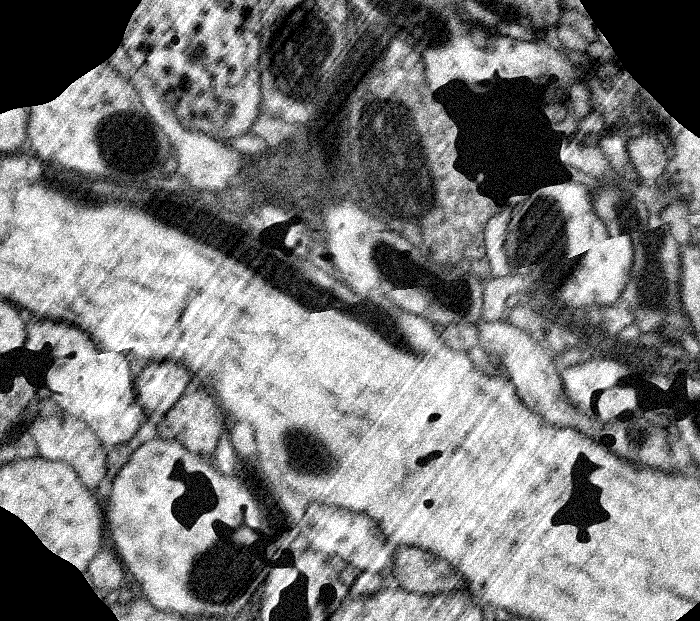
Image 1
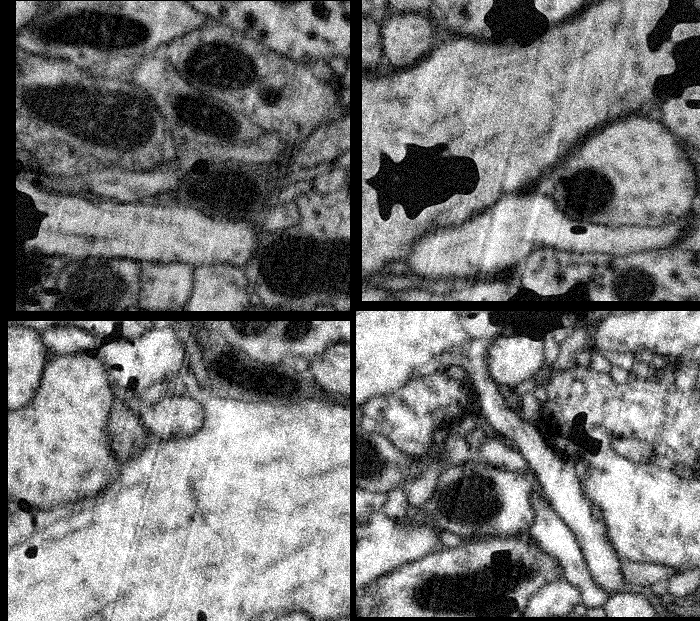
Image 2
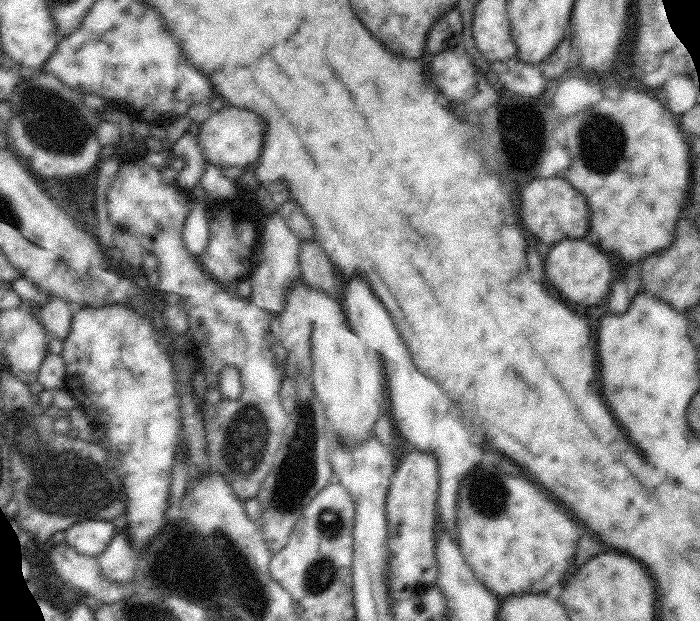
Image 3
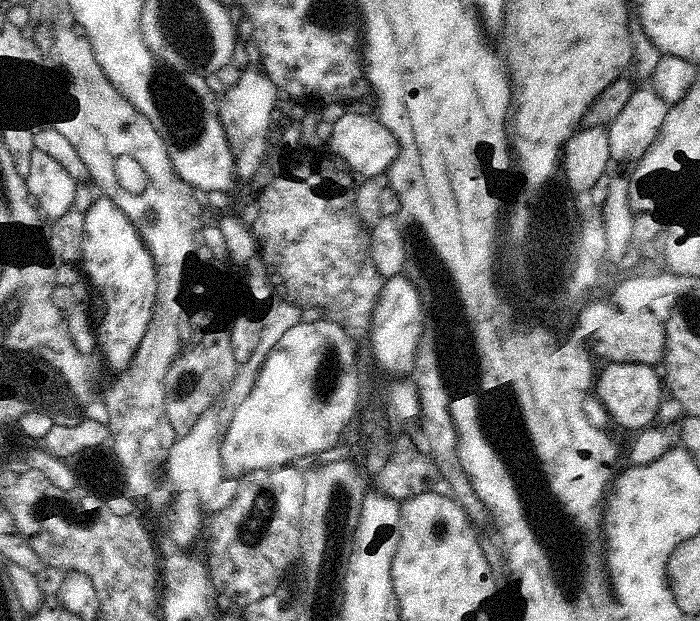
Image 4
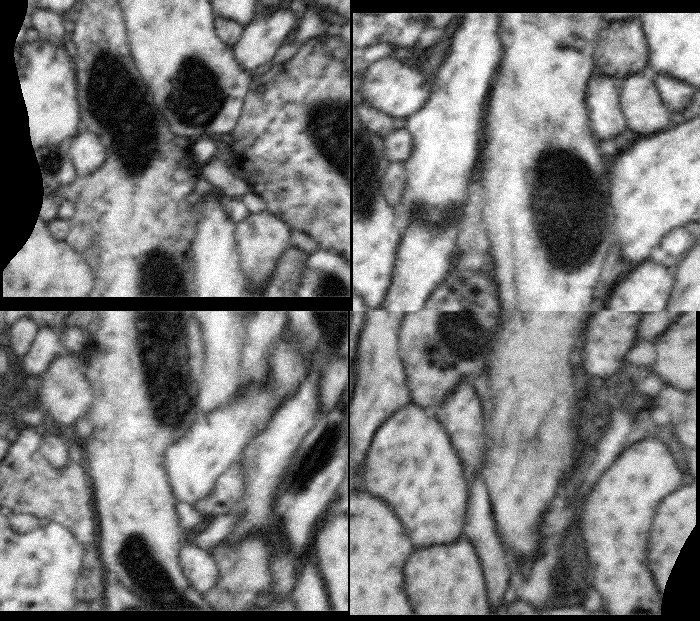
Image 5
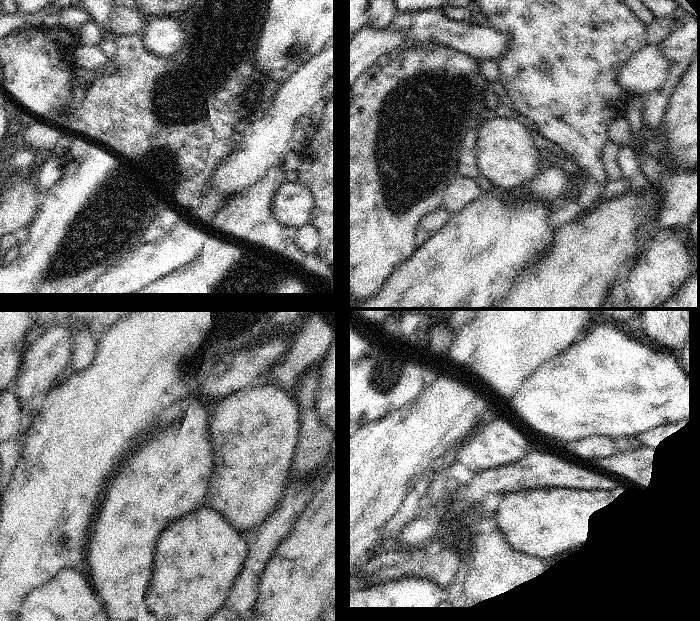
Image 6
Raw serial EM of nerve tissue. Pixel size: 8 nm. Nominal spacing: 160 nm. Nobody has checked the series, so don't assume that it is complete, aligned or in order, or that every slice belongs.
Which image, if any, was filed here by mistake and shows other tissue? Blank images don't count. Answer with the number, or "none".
none

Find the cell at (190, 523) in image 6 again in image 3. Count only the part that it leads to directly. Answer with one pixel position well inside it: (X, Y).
(611, 599)

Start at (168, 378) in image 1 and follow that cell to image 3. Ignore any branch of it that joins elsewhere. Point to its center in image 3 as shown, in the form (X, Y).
(577, 270)

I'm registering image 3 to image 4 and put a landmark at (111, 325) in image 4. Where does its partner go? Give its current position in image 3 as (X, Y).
(137, 417)

